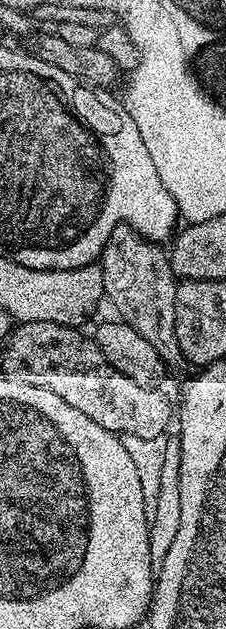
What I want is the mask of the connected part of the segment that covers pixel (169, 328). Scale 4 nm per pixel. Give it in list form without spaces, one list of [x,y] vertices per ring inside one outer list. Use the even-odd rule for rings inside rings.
[[[120,224],[115,227],[104,246],[103,253],[98,260],[99,267],[102,271],[104,294],[107,302],[112,303],[118,311],[117,315],[123,322],[138,331],[146,343],[153,346],[158,352],[164,363],[165,372],[177,379],[183,381],[191,376],[192,364],[182,353],[180,344],[178,344],[177,327],[175,316],[177,303],[176,284],[178,279],[171,267],[169,254],[157,243],[152,243],[144,239],[132,227],[127,224]]]

